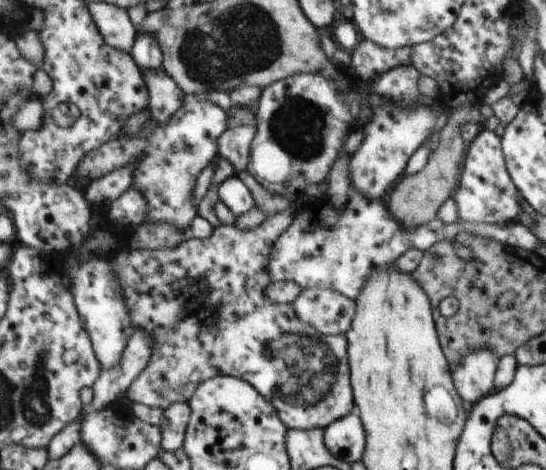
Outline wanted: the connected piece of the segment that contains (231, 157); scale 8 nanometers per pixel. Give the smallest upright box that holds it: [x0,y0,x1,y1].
[219,126,257,175]

